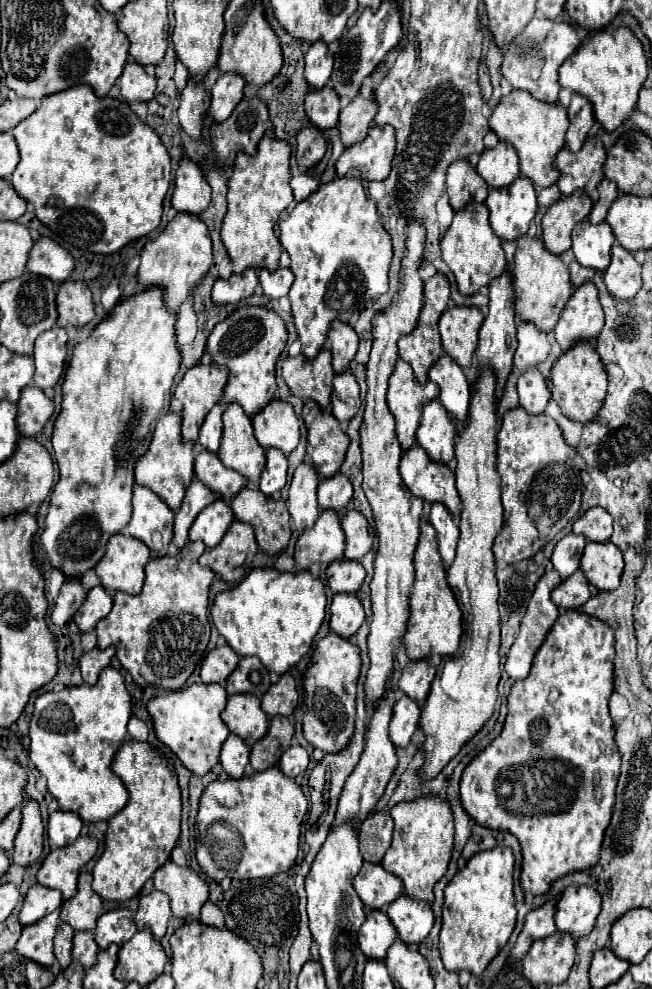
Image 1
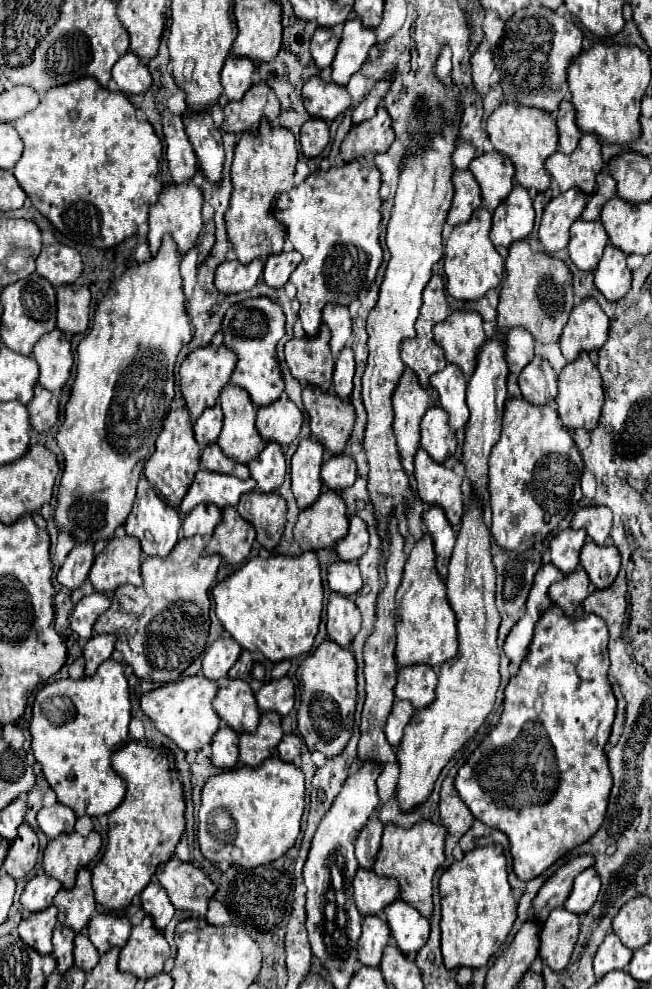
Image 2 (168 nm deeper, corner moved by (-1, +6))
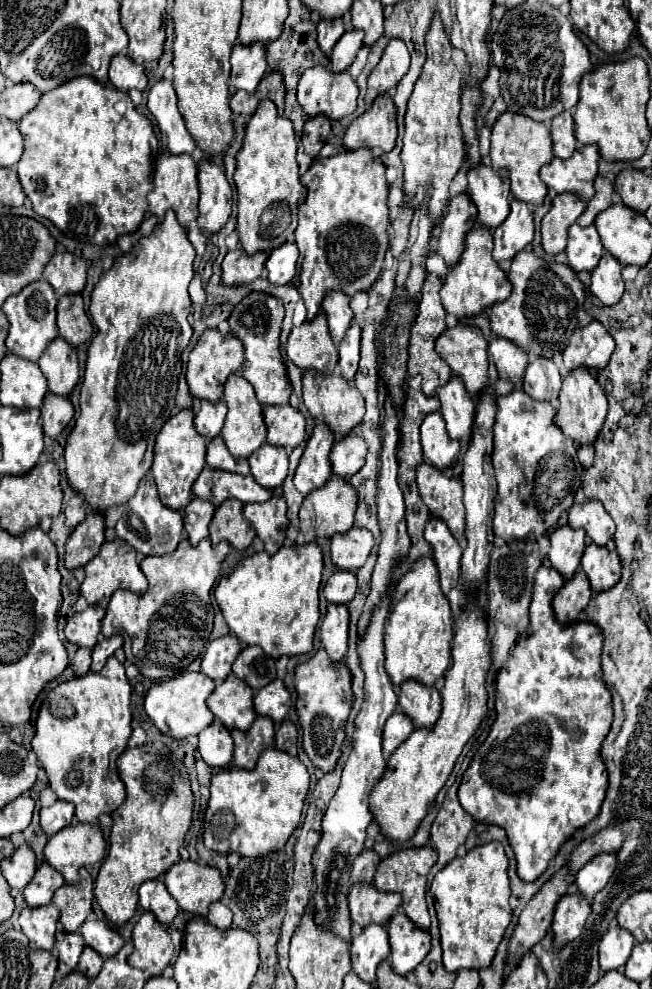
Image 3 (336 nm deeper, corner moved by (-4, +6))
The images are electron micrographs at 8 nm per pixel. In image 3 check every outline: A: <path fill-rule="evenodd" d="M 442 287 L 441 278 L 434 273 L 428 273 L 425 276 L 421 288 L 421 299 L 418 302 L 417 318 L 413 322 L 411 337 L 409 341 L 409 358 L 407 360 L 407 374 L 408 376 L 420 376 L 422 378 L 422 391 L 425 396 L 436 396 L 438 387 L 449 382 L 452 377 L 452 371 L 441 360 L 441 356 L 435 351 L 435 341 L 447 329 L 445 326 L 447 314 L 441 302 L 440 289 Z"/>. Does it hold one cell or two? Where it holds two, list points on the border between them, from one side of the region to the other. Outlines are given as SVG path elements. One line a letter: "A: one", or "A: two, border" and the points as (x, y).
A: one

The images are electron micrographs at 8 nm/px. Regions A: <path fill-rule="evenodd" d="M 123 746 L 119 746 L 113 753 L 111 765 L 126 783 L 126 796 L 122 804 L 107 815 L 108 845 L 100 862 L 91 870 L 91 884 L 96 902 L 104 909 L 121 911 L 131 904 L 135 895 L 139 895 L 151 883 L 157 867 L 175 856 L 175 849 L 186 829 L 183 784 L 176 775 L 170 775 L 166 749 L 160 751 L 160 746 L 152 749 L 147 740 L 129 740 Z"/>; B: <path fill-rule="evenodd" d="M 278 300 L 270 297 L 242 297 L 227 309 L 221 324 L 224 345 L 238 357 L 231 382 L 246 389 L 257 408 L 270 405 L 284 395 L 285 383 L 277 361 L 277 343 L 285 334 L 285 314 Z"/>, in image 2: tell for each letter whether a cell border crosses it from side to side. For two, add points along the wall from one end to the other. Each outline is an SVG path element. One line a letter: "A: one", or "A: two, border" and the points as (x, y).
A: one
B: one

